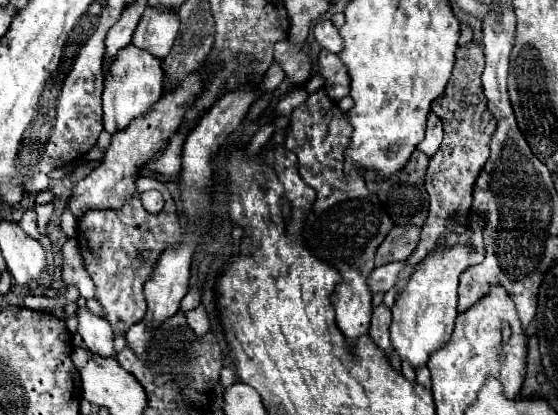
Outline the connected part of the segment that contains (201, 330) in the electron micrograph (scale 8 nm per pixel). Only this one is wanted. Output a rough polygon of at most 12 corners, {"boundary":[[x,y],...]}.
{"boundary":[[202,304],[188,310],[190,328],[196,336],[210,330],[208,312]]}

